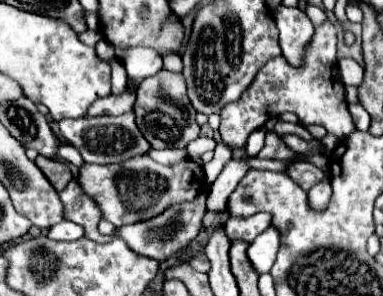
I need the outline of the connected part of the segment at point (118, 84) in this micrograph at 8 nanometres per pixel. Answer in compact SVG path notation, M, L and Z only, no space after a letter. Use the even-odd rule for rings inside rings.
M112 59L110 67L112 67L112 93L118 95L126 87L126 71L124 71L124 65L118 59Z

